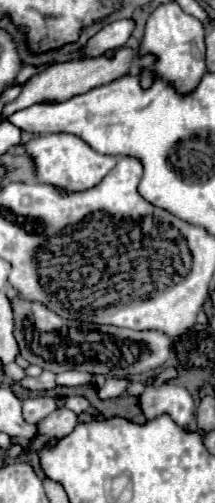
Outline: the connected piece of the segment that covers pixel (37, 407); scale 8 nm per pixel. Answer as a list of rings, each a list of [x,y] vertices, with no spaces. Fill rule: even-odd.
[[[48,396],[28,398],[22,402],[22,408],[24,408],[24,420],[30,424],[38,424],[42,418],[46,418],[56,410],[56,400]]]

